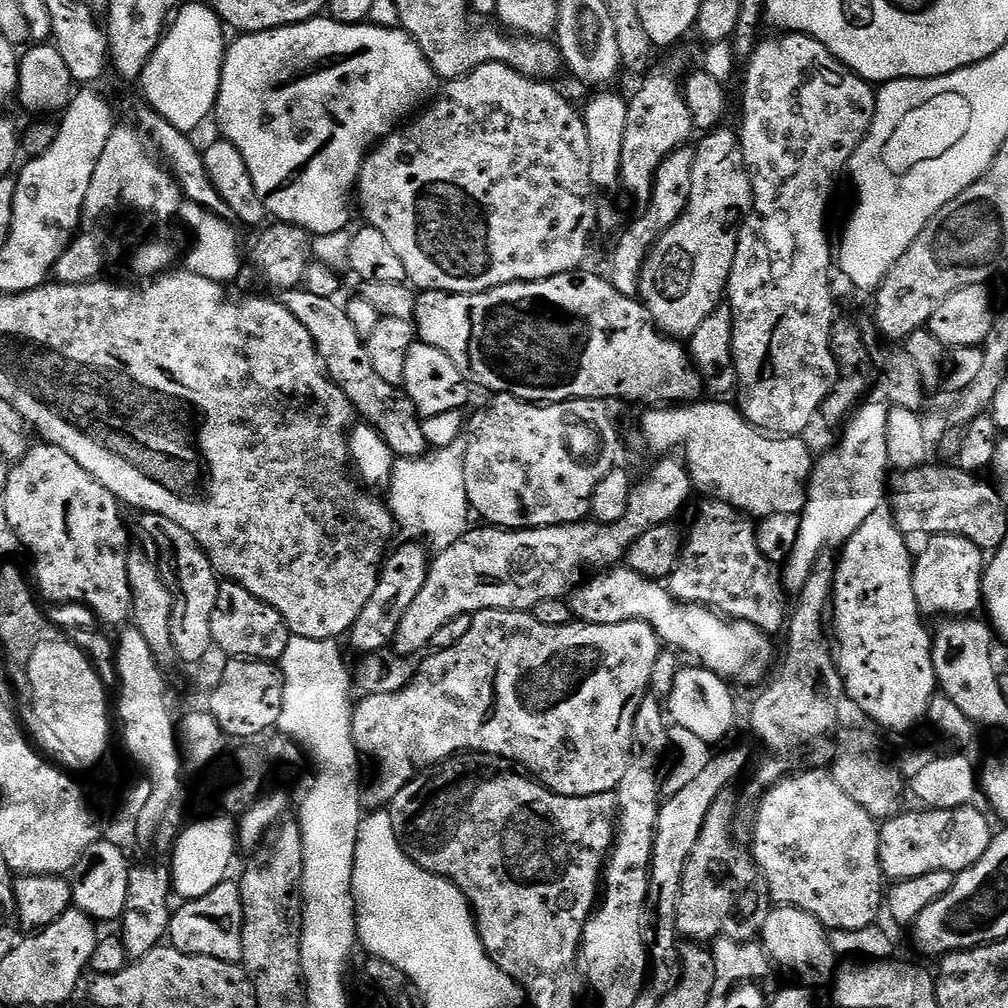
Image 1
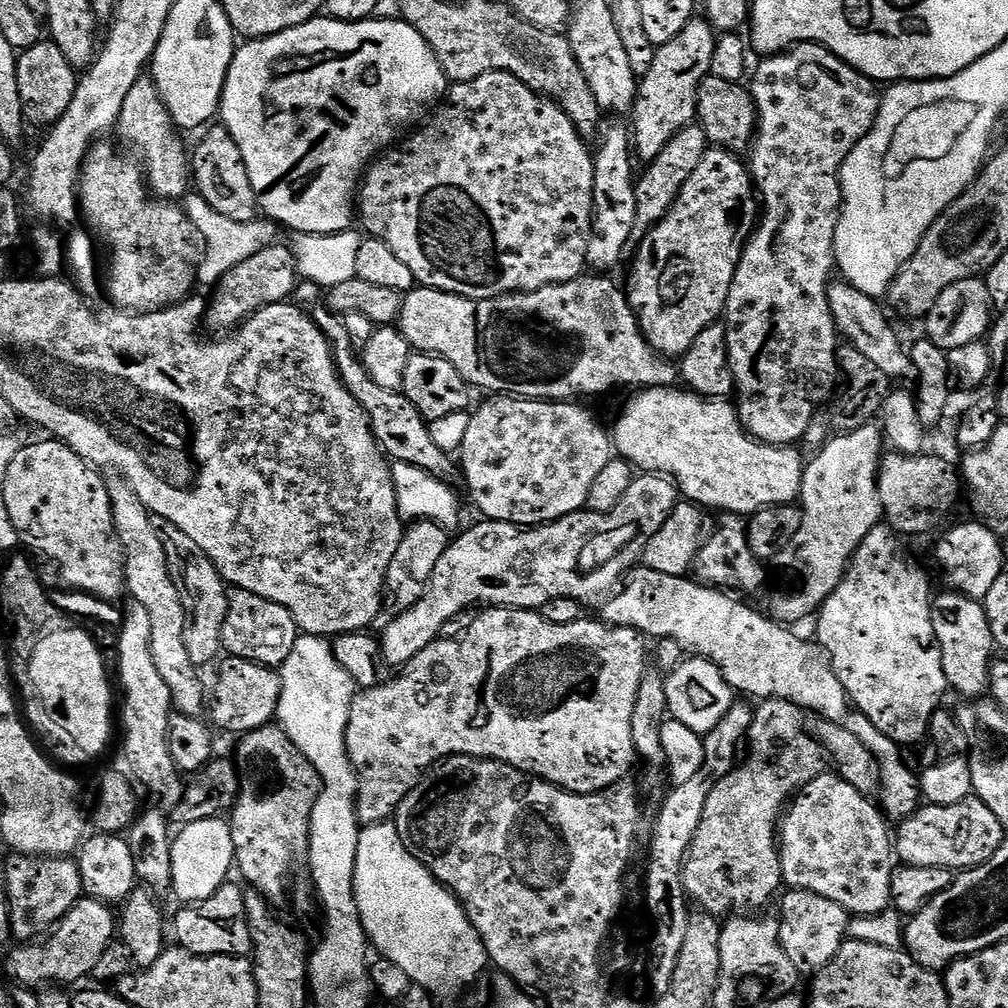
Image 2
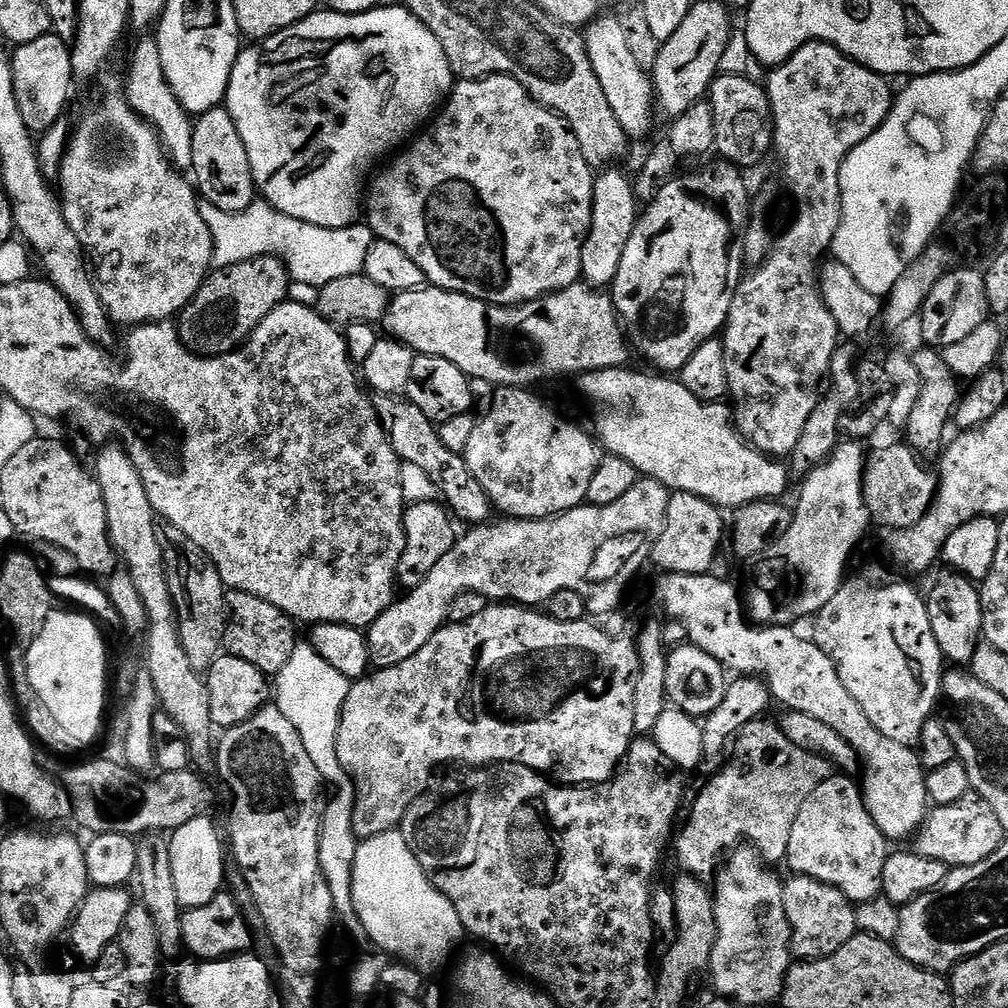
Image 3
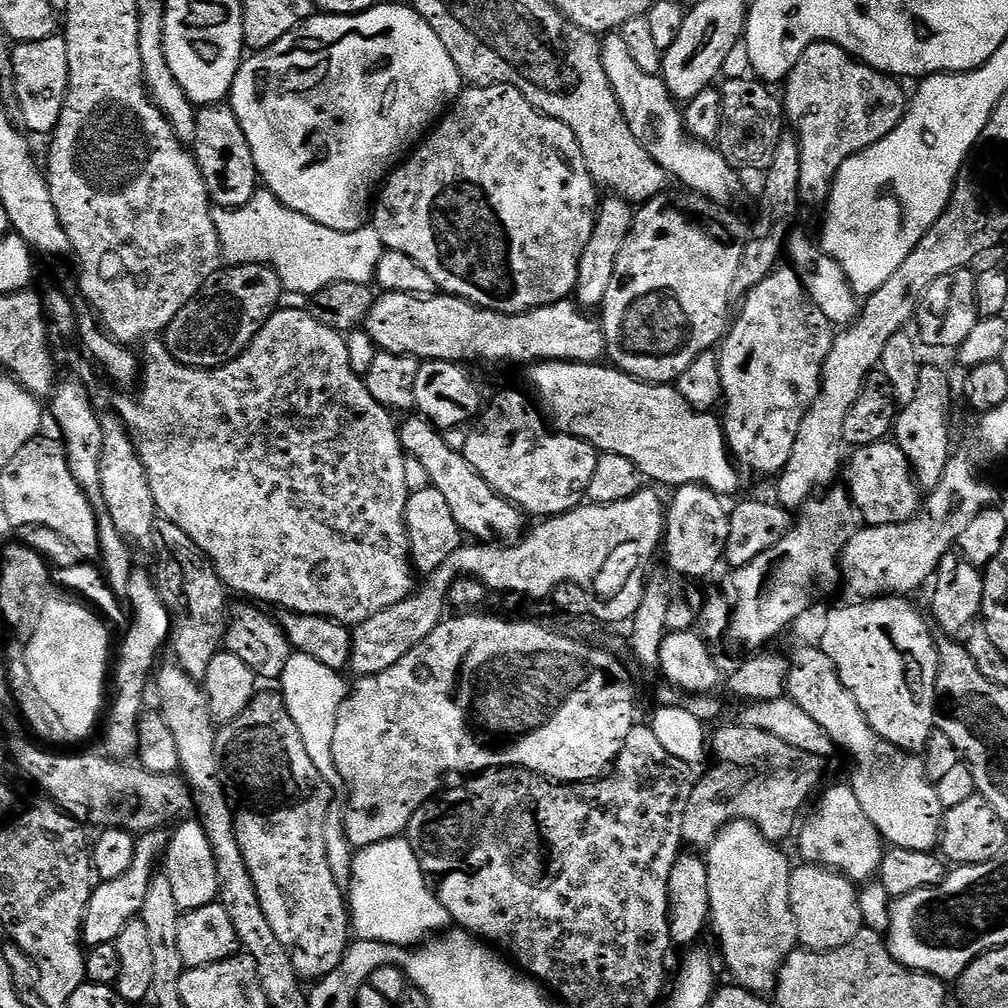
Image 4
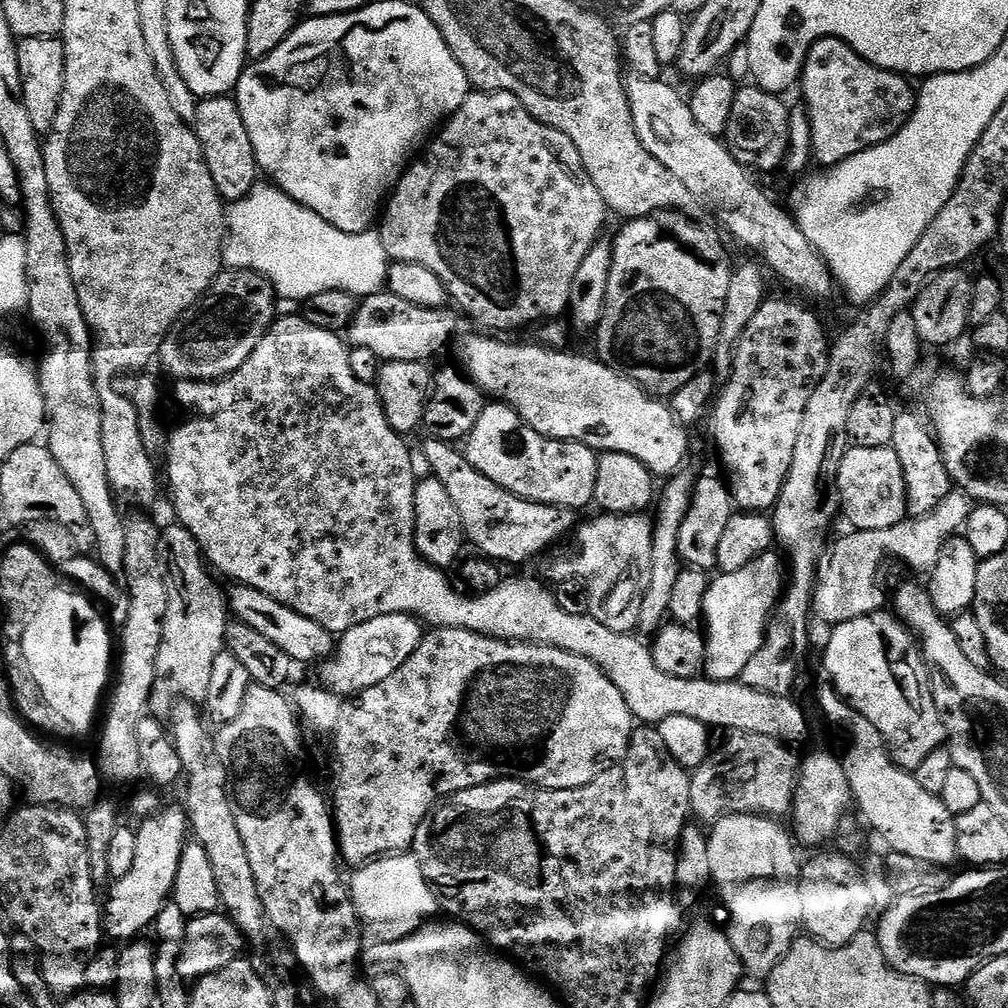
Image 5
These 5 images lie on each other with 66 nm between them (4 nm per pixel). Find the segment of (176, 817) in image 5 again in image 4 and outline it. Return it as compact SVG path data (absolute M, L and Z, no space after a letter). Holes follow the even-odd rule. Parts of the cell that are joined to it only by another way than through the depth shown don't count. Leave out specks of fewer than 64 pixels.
M161 830L159 832L145 832L143 835L139 837L136 841L136 849L134 850L134 862L130 866L130 870L126 870L126 874L122 874L119 878L114 878L113 880L100 880L99 883L95 885L92 889L92 897L90 898L90 906L86 906L86 918L84 919L84 935L82 937L85 945L89 949L97 948L98 946L102 946L103 944L114 944L116 939L118 938L118 934L122 934L122 930L126 930L126 926L134 919L137 919L140 915L140 911L142 910L142 904L146 902L146 894L147 891L150 890L150 882L152 881L152 877L154 875L154 869L152 869L152 863L155 862L156 859L159 858L160 855L165 855L166 849L169 847L169 833L167 831Z

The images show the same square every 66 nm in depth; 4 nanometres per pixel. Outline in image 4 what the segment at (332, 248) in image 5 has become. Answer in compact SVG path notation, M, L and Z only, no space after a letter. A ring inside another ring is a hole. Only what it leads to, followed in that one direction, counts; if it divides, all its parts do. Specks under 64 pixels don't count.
M258 190L246 205L234 209L213 209L215 228L218 230L221 259L231 267L246 264L264 264L279 274L287 293L311 296L334 282L348 281L369 285L374 279L377 264L384 251L376 228L365 226L354 232L330 230L285 204L278 203L272 192Z

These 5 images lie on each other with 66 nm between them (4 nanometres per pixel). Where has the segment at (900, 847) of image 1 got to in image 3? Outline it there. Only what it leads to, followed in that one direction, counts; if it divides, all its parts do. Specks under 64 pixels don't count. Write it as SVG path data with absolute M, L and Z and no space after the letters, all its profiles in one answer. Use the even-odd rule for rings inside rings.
M970 790L958 802L933 807L914 843L914 851L926 858L947 864L949 869L965 868L990 858L998 846L1005 844L1006 829L998 822L998 814L990 810L990 802Z

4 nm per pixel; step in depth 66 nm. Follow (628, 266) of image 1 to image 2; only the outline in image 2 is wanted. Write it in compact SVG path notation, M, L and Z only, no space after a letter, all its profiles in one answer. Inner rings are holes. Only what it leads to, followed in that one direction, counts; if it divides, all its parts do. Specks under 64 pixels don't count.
M699 122L690 123L682 130L678 130L678 134L674 134L674 138L670 138L670 142L666 142L666 146L662 146L662 154L658 154L658 158L651 160L645 167L648 169L644 172L641 171L635 188L635 197L638 199L638 214L635 215L634 227L631 231L629 240L631 245L639 245L653 225L657 224L672 208L682 186L694 174L694 170L698 170L698 166L707 154L709 147L704 127Z

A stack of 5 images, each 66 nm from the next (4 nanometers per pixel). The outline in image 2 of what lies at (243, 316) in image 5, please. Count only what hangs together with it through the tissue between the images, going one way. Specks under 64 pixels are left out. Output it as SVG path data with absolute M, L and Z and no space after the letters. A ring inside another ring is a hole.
M275 242L268 248L261 249L253 257L239 262L232 270L214 285L216 293L208 304L208 313L204 324L212 334L227 334L240 327L248 317L253 316L267 304L282 304L296 288L298 271L296 255L293 249L282 242Z

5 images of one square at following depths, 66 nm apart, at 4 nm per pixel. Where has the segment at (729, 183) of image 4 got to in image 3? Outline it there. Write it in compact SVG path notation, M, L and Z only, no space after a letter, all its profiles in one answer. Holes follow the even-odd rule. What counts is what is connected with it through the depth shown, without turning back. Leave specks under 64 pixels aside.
M601 15L592 21L583 33L584 45L590 54L590 66L602 82L602 91L606 93L606 102L614 110L614 118L622 126L624 133L633 141L644 140L652 132L652 112L654 113L654 89L649 72L642 70L628 48L626 30L622 30L622 19L619 15Z

